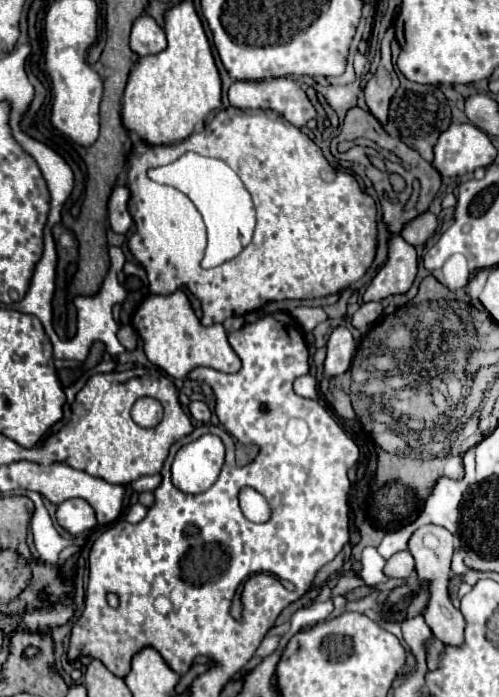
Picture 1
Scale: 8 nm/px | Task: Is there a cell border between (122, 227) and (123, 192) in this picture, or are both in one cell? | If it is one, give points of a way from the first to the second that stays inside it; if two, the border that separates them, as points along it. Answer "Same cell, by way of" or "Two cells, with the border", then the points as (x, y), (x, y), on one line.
Same cell, by way of (114, 221)

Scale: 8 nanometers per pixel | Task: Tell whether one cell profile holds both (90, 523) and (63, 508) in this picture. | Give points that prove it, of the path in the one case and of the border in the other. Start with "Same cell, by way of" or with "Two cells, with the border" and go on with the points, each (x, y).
Same cell, by way of (77, 518)

